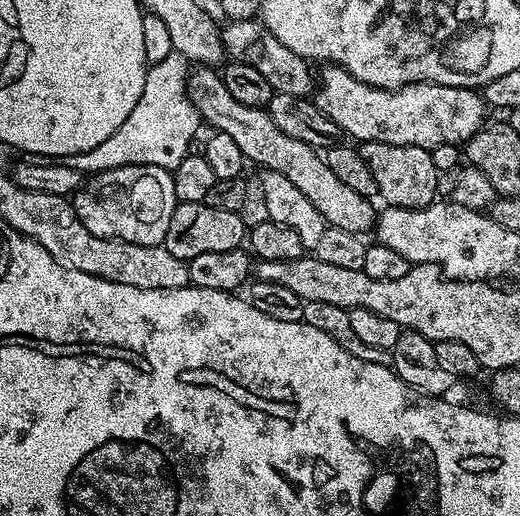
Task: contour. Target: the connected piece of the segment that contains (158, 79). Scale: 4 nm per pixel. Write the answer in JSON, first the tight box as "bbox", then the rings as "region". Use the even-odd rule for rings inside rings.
{"bbox":[58,52,202,176],"region":[[[173,52],[170,56],[166,56],[166,60],[158,60],[149,65],[142,96],[138,100],[138,104],[134,104],[134,112],[130,112],[130,116],[126,116],[122,128],[118,128],[118,132],[114,132],[114,136],[102,140],[102,144],[98,144],[98,148],[90,148],[90,152],[62,156],[58,159],[58,163],[65,168],[78,168],[78,172],[82,176],[91,176],[99,174],[102,170],[123,166],[157,166],[163,170],[173,171],[178,164],[182,164],[191,138],[196,136],[200,130],[199,126],[202,126],[202,119],[199,112],[192,107],[190,97],[190,63],[181,54]]]}

